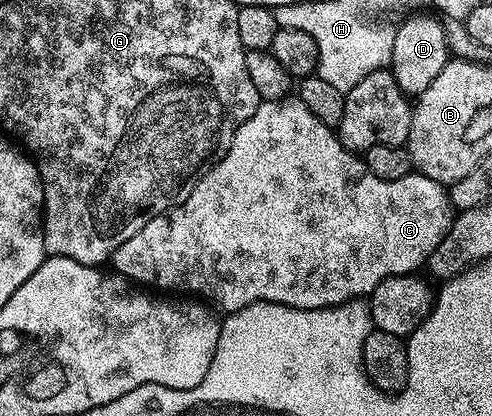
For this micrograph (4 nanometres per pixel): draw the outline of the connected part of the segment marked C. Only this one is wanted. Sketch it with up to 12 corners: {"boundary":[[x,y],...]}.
{"boundary":[[300,98],[118,245],[133,284],[303,311],[419,272],[445,184]]}

